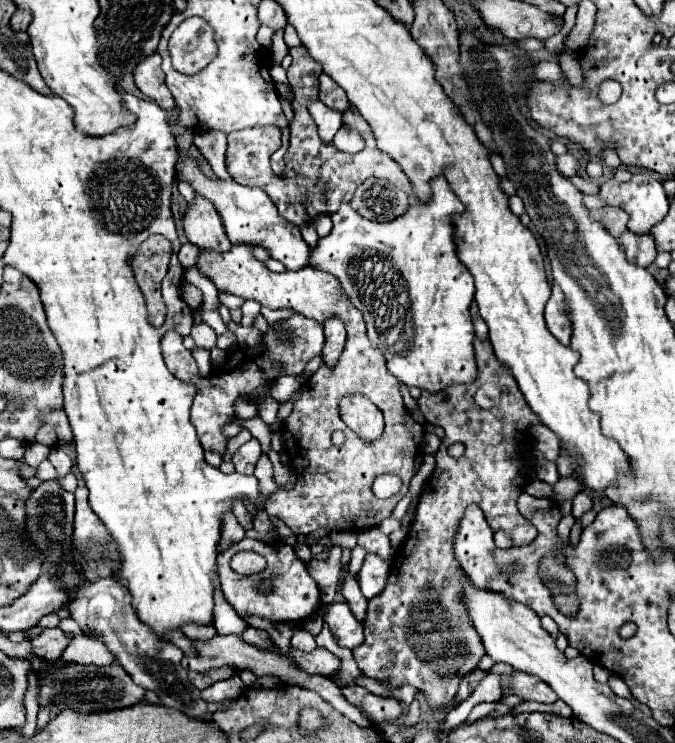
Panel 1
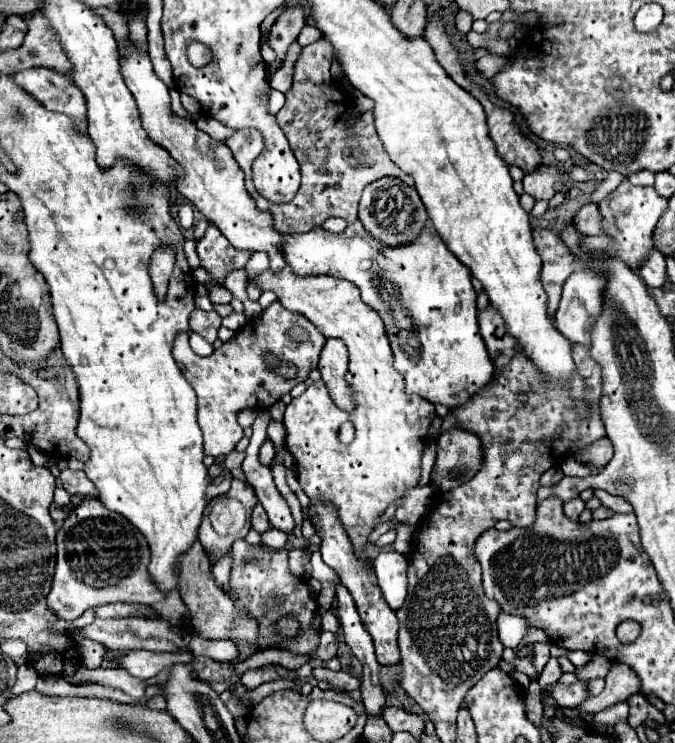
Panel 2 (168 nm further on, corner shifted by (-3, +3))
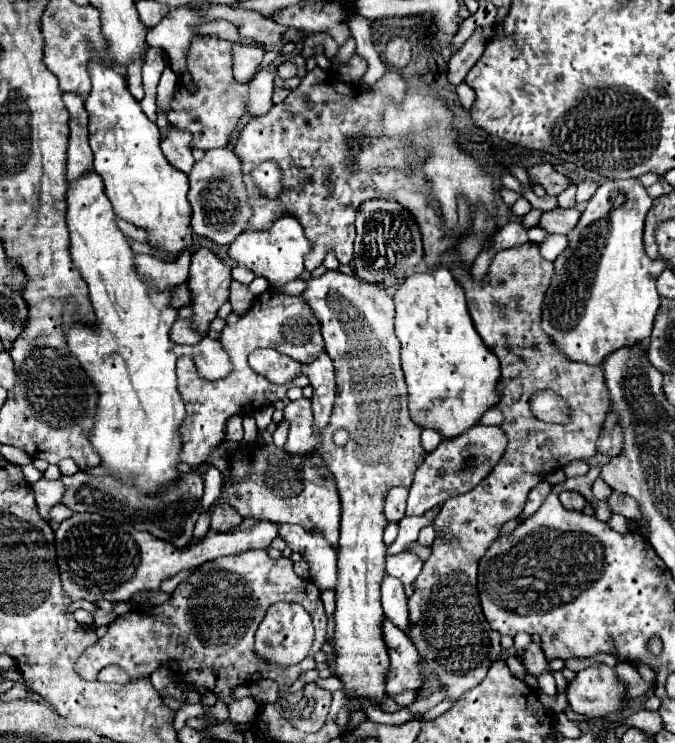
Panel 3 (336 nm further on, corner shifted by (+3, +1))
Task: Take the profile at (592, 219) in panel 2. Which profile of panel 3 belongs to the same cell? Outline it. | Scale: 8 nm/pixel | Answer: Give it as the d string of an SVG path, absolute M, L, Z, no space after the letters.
M552 209L552 211L546 211L542 213L540 217L540 227L546 229L548 233L562 233L562 235L568 235L568 231L572 231L580 219L580 211L578 209Z

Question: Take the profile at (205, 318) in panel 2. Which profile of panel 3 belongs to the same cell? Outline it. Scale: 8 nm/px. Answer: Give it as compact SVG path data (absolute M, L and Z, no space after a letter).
M178 319L174 323L174 327L170 329L170 337L174 343L182 343L182 345L196 345L200 343L200 339L204 337L204 333L200 333L194 325L192 319Z

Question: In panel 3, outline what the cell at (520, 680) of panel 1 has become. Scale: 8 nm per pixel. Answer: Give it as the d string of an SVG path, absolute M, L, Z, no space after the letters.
M592 665L576 675L566 689L568 705L574 713L586 717L606 717L624 703L624 687L616 681L608 665Z

